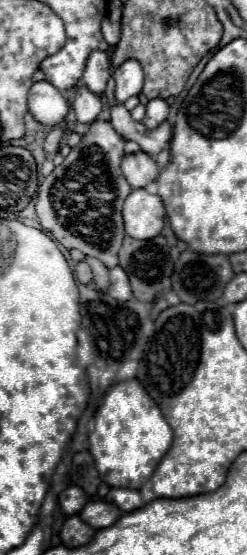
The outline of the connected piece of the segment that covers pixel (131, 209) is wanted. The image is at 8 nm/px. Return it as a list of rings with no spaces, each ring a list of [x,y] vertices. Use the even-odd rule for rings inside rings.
[[[134,189],[122,207],[124,229],[132,239],[152,239],[164,227],[164,205],[158,195]]]

